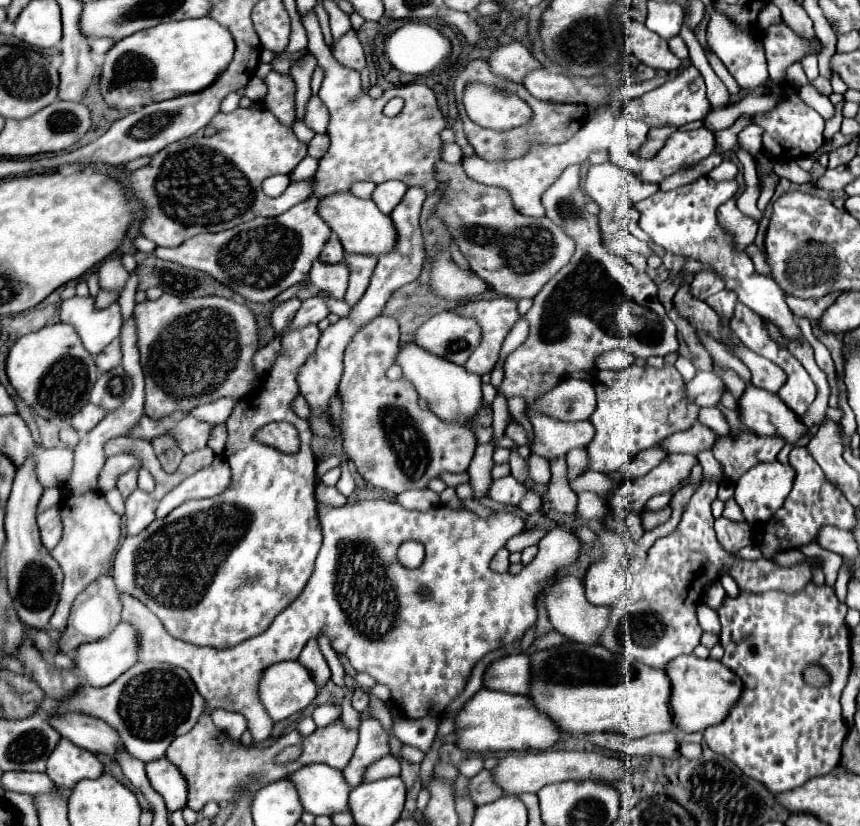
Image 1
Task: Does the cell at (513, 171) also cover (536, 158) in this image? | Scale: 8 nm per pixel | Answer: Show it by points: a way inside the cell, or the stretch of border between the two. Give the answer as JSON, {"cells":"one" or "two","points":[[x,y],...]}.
{"cells":"one","points":[[524,166]]}

